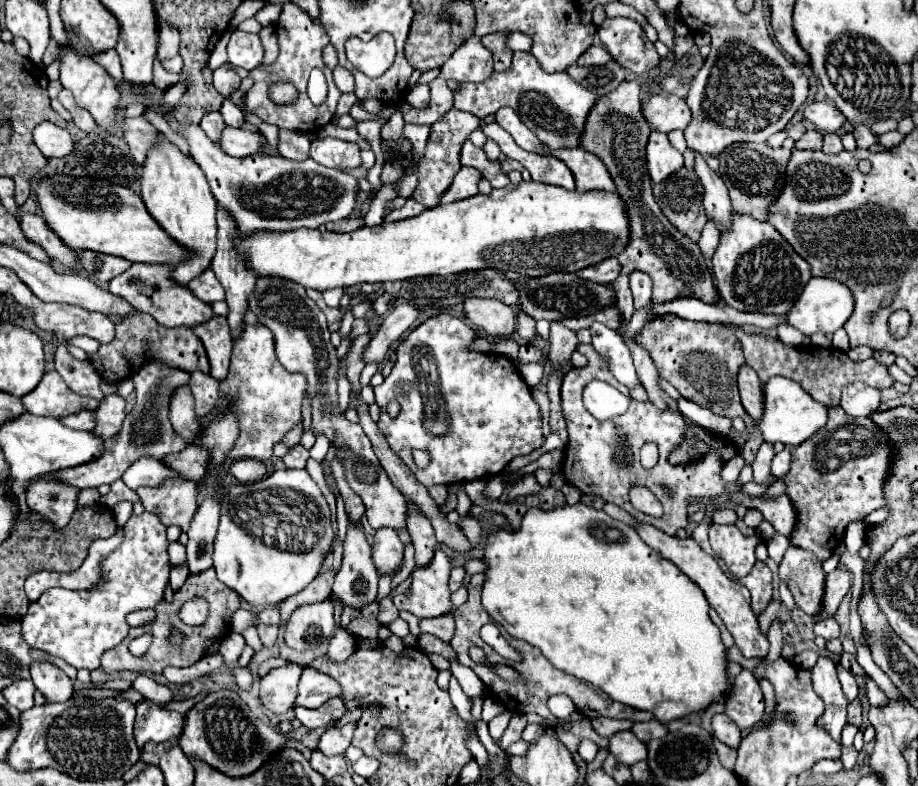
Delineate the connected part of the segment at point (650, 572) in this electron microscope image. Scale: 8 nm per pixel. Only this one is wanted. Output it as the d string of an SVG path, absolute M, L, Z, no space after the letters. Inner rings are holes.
M584 504L562 506L562 508L556 508L550 512L542 512L540 508L532 508L524 516L522 528L518 532L496 530L494 534L490 534L484 550L486 550L484 560L488 562L488 570L484 572L486 582L482 588L482 606L494 618L496 624L502 624L506 628L506 632L510 636L514 636L518 640L526 640L532 646L540 648L542 654L556 668L560 668L560 670L564 670L564 672L568 672L580 680L590 682L592 686L600 688L604 694L608 694L616 702L622 702L622 704L632 706L636 710L652 712L654 718L662 724L668 724L668 722L678 720L678 718L686 718L694 712L704 712L710 704L722 702L724 696L728 696L728 692L730 692L730 678L726 672L728 656L726 656L726 648L724 648L722 638L720 638L720 630L714 626L714 622L708 616L710 606L708 606L704 592L692 580L688 580L674 564L670 564L670 560L664 560L648 544L644 544L644 540L640 540L640 536L636 534L634 528L610 518L602 510L594 510L594 508L584 506ZM612 530L620 532L620 540L610 540L606 536Z

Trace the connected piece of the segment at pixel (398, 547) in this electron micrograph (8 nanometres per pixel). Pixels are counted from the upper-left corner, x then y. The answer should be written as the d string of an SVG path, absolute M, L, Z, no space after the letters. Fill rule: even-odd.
M382 528L374 534L372 544L372 560L376 564L376 570L380 576L394 574L404 558L404 546L392 528Z

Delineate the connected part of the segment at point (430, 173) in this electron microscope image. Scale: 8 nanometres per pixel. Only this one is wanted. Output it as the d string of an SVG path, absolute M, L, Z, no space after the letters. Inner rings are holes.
M450 110L444 118L440 118L436 124L432 124L432 132L428 138L426 154L420 160L420 170L418 170L418 186L412 192L410 198L420 202L424 208L434 208L438 206L442 194L450 188L456 170L460 170L460 148L468 140L470 132L480 126L480 118L472 116L470 112L462 110ZM420 196L432 196L432 198L420 198Z

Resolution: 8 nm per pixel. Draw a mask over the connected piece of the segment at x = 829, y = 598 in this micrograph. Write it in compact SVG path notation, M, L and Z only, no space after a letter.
M836 568L834 572L830 572L826 576L826 594L824 594L824 602L822 602L822 614L816 616L816 620L824 620L824 618L832 618L842 602L842 598L848 594L852 586L852 578L848 570L840 570Z

